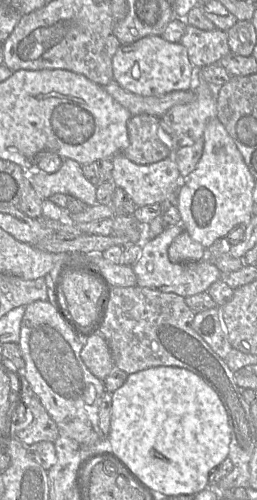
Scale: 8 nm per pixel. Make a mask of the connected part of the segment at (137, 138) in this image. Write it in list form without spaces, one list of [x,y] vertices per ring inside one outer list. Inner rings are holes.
[[[149,114],[132,116],[127,123],[129,146],[123,155],[139,165],[161,161],[171,154],[171,150],[158,136],[160,118]]]

